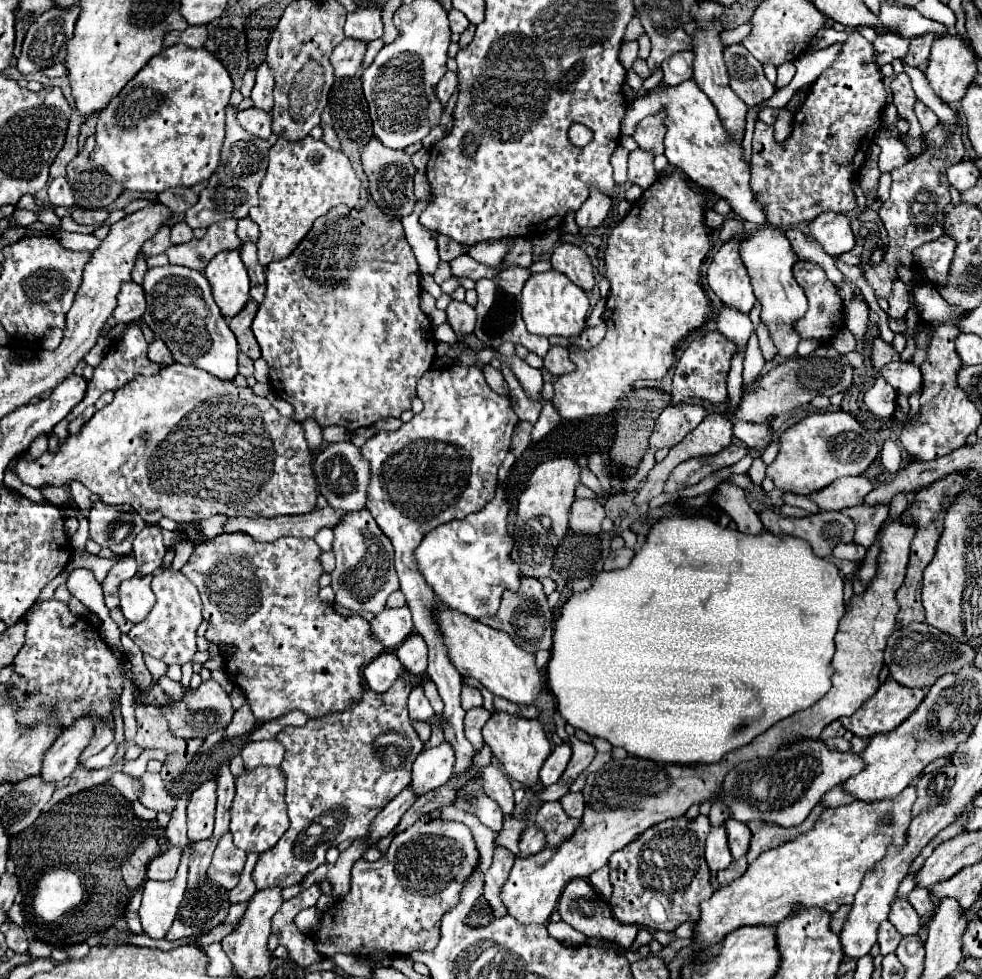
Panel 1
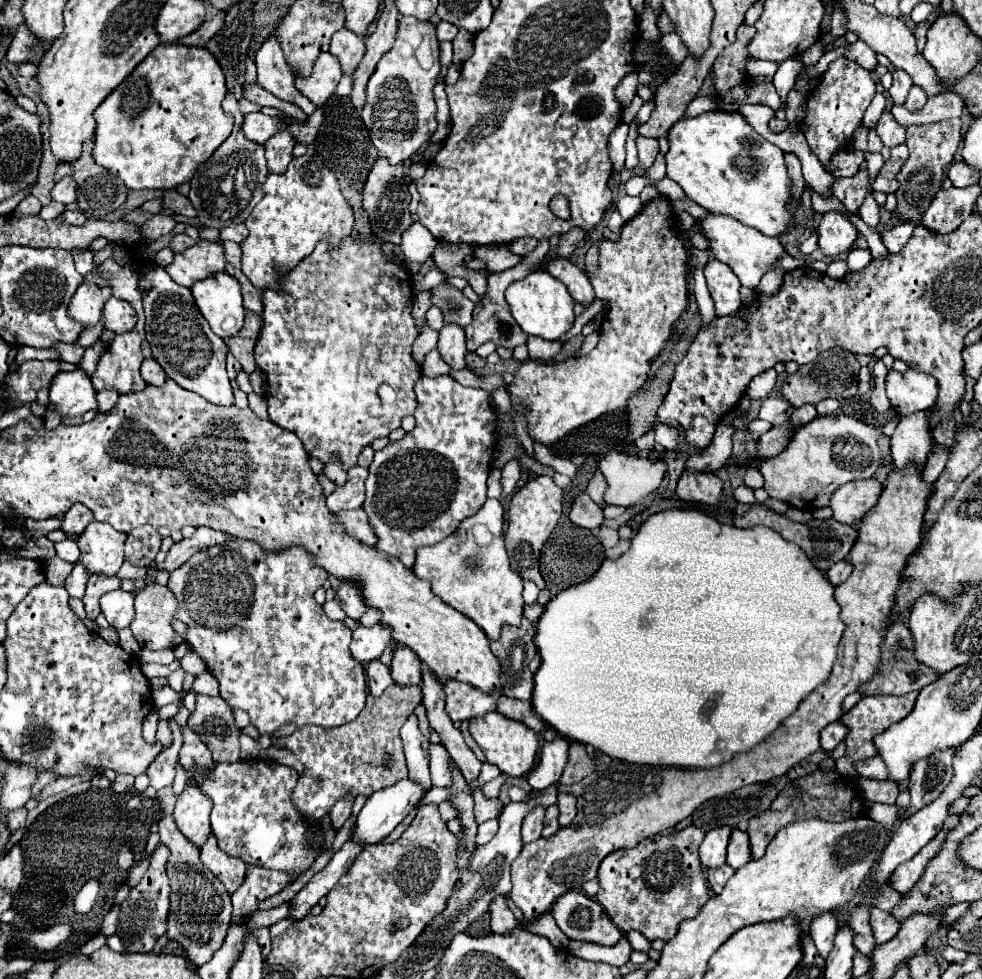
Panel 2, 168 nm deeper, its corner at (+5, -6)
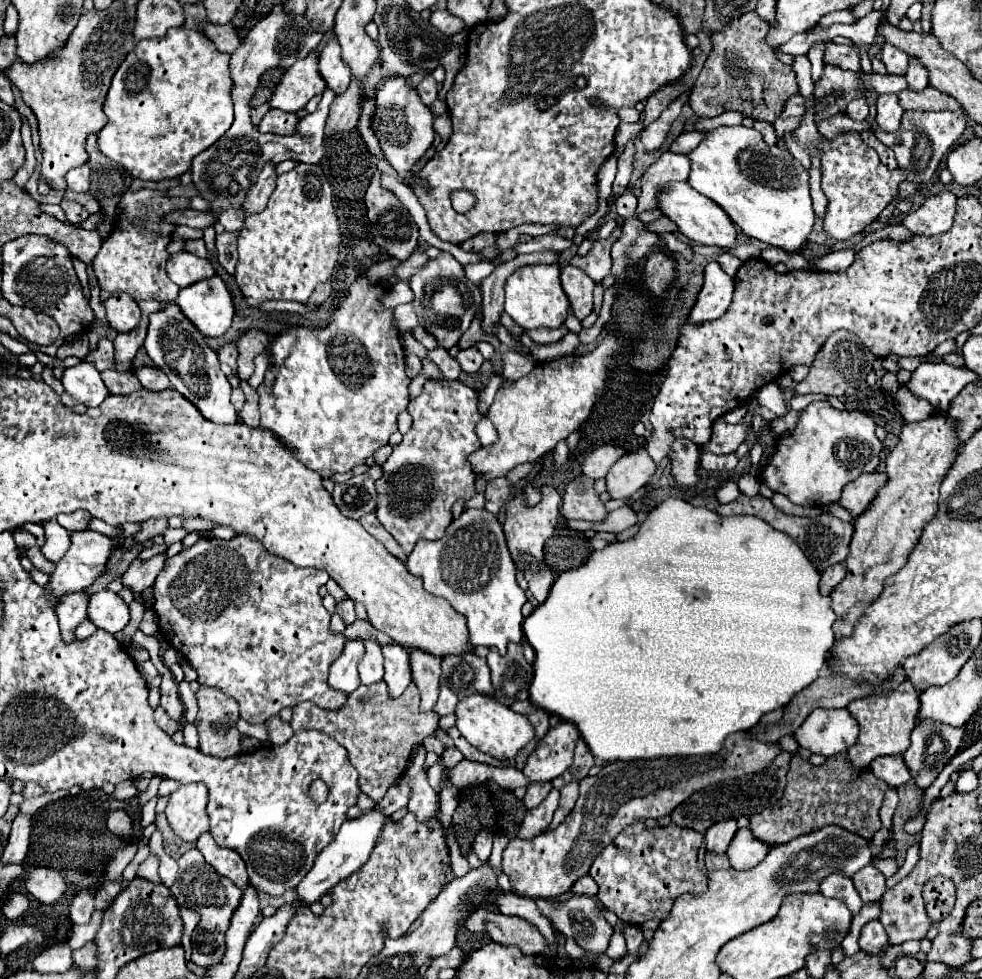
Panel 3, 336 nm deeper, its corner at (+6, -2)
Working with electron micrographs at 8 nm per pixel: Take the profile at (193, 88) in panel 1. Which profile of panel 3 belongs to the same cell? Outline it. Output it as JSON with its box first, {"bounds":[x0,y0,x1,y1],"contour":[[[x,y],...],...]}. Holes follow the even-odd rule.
{"bounds":[97,27,233,181],"contour":[[[177,27],[167,31],[167,35],[161,39],[139,41],[113,75],[109,93],[103,103],[107,125],[99,131],[97,147],[107,159],[119,163],[141,181],[181,177],[191,169],[193,157],[211,147],[231,127],[233,101],[229,91],[229,55],[221,53],[213,41],[201,33],[195,33],[195,29]]]}

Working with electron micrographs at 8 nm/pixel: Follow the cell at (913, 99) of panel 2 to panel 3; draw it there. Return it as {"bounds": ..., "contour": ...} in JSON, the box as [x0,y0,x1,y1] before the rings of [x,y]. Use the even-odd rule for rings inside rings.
{"bounds":[905,59,929,91],"contour":[[[915,59],[909,61],[909,69],[907,69],[905,79],[907,79],[911,91],[923,91],[929,85],[929,81],[927,81],[927,69],[919,61],[915,61]]]}

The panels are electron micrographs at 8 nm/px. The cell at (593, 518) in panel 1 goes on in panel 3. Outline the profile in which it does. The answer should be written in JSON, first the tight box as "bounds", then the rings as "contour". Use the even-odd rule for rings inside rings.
{"bounds":[561,475,605,521],"contour":[[[581,475],[567,485],[561,513],[565,519],[583,521],[601,521],[605,517],[605,505],[593,491],[593,479]]]}

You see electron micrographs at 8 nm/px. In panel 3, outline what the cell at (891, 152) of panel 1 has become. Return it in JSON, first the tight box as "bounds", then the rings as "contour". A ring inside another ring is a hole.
{"bounds":[877,95,903,131],"contour":[[[881,95],[877,101],[877,127],[881,131],[897,131],[901,125],[903,109],[897,103],[897,95]]]}

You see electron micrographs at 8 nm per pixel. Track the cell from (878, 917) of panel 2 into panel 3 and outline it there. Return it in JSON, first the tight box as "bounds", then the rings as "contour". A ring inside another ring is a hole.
{"bounds":[859,919,889,953],"contour":[[[873,919],[873,921],[865,923],[865,927],[861,929],[861,937],[859,937],[859,947],[863,951],[877,953],[887,943],[889,943],[889,937],[887,937],[887,931],[885,931],[885,927],[879,919]]]}

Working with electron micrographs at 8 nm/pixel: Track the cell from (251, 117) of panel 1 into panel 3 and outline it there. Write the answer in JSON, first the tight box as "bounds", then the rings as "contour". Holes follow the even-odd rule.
{"bounds":[259,109,297,135],"contour":[[[269,109],[265,119],[259,123],[259,131],[261,133],[279,133],[279,135],[289,135],[295,133],[295,125],[297,125],[297,115],[295,113],[285,113],[285,111],[277,111],[277,109]]]}

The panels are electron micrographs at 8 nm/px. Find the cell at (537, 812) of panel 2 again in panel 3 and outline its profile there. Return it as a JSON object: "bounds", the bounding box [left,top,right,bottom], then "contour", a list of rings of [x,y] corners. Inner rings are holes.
{"bounds":[523,783,553,809],"contour":[[[531,783],[529,789],[527,789],[527,795],[523,797],[523,805],[525,805],[527,809],[537,807],[537,803],[541,803],[541,801],[549,795],[551,789],[553,789],[551,783],[537,783],[537,785]]]}

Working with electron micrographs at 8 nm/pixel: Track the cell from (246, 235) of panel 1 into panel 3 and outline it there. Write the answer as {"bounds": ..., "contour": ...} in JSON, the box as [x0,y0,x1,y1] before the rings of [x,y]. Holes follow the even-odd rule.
{"bounds":[219,209,245,233],"contour":[[[229,209],[229,211],[223,211],[219,215],[219,223],[229,233],[237,233],[243,227],[243,219],[245,219],[245,211],[243,209]]]}

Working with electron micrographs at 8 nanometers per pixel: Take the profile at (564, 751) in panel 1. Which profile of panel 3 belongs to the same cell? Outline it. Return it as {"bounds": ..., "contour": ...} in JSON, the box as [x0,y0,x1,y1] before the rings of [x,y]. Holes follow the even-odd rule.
{"bounds":[523,721,579,783],"contour":[[[559,721],[557,727],[551,727],[547,731],[547,735],[539,741],[537,749],[529,755],[527,759],[527,765],[523,769],[523,775],[527,779],[531,779],[533,783],[545,783],[545,781],[553,781],[555,777],[559,777],[571,763],[573,763],[573,749],[575,749],[575,743],[579,739],[579,731],[573,723],[567,723],[567,721]]]}

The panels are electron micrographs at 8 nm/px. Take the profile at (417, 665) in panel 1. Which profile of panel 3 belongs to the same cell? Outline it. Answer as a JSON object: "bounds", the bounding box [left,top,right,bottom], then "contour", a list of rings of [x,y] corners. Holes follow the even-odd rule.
{"bounds":[383,643,411,697],"contour":[[[391,643],[383,647],[385,657],[385,677],[383,681],[389,687],[391,697],[399,697],[405,687],[411,683],[411,665],[409,665],[409,651],[403,645]]]}

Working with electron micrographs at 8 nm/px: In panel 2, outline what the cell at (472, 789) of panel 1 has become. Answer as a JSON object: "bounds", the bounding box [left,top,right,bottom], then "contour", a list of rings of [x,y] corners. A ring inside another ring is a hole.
{"bounds":[476,819,498,845],"contour":[[[492,819],[492,821],[484,821],[482,825],[478,825],[478,833],[476,833],[476,843],[478,845],[484,845],[488,843],[498,831],[498,821]]]}

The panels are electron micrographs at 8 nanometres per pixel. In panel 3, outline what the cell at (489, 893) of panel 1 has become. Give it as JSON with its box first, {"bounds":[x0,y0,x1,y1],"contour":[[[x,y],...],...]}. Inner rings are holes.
{"bounds":[485,913,545,955],"contour":[[[491,913],[485,931],[493,941],[501,945],[515,945],[529,955],[539,955],[545,949],[545,939],[537,927],[515,915]]]}

